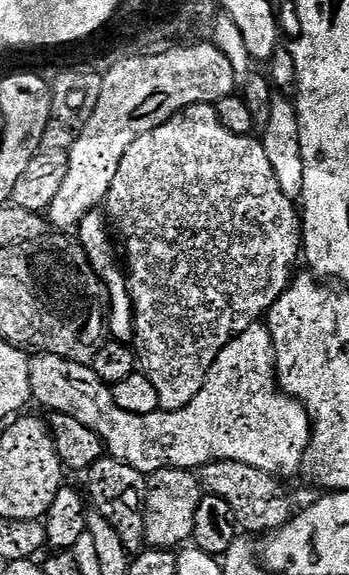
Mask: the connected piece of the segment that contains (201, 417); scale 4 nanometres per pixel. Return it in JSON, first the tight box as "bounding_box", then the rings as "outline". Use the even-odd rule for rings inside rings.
{"bounding_box":[29,322,313,478],"outline":[[[258,322],[243,330],[225,348],[224,355],[229,356],[229,360],[222,359],[214,364],[197,397],[174,412],[158,410],[151,414],[127,414],[127,410],[119,410],[119,406],[115,406],[112,387],[101,381],[90,365],[40,354],[34,355],[29,362],[32,399],[49,408],[50,413],[71,414],[71,418],[83,422],[83,426],[99,434],[106,453],[112,459],[122,460],[127,466],[146,474],[164,468],[200,470],[212,460],[243,462],[278,478],[293,476],[300,468],[302,471],[307,460],[309,441],[313,438],[313,423],[305,407],[288,396],[277,383],[277,359],[268,327]]]}

